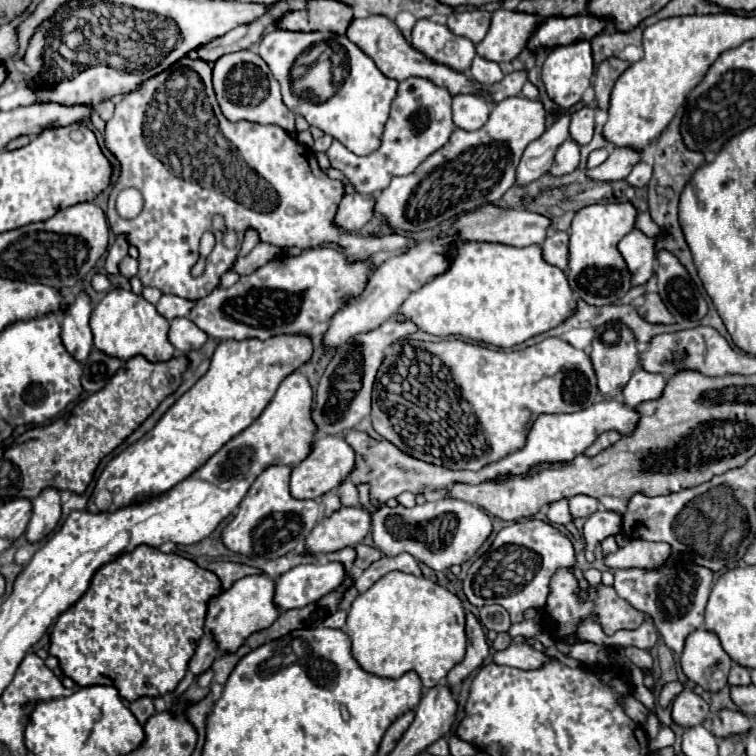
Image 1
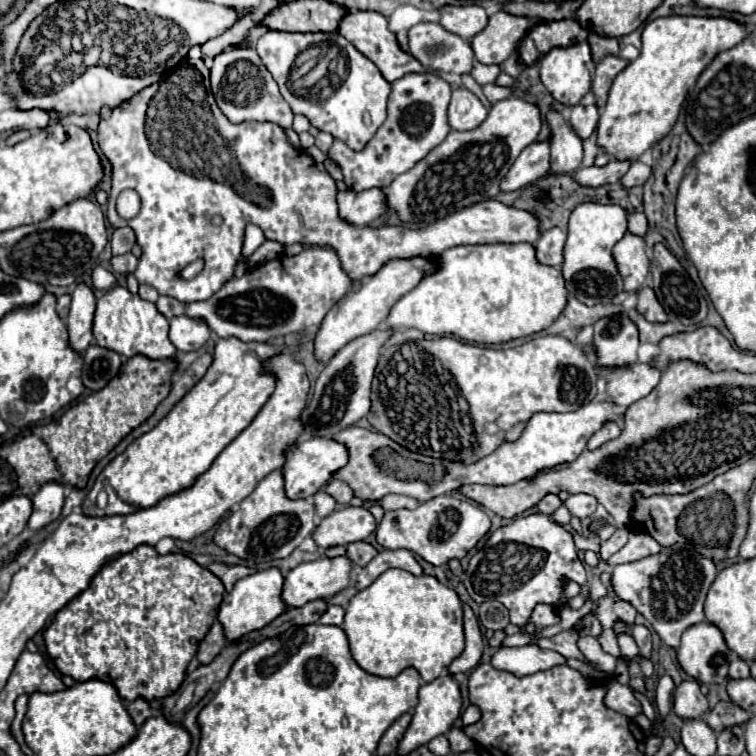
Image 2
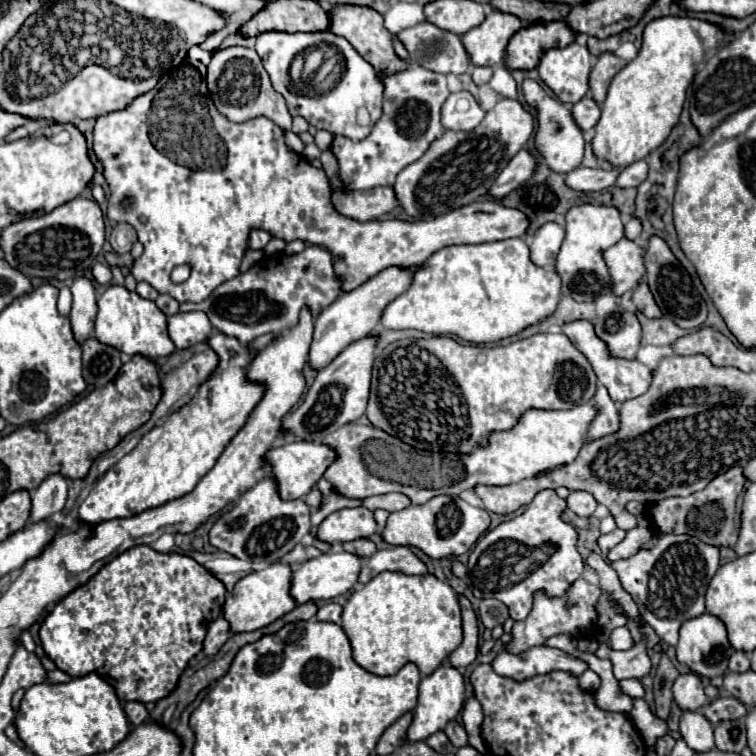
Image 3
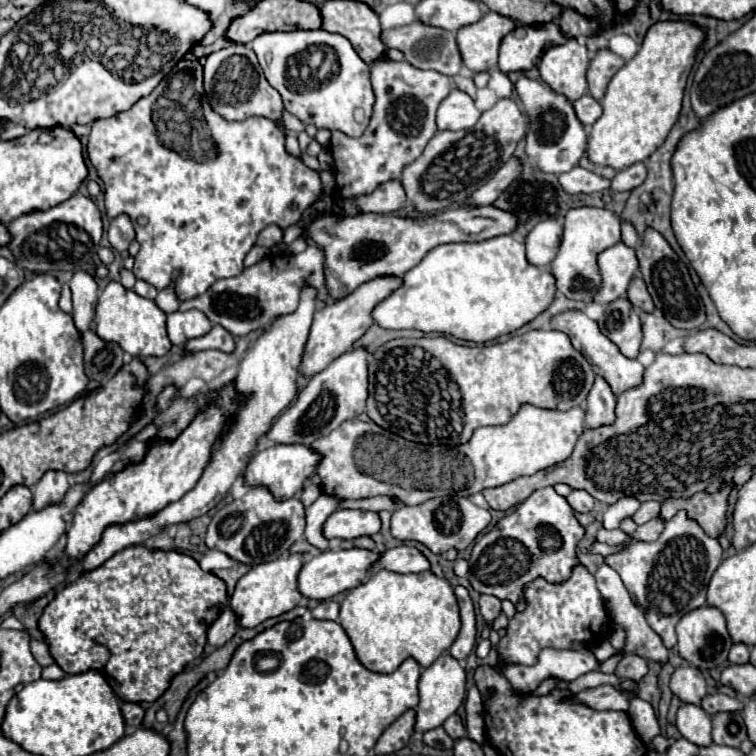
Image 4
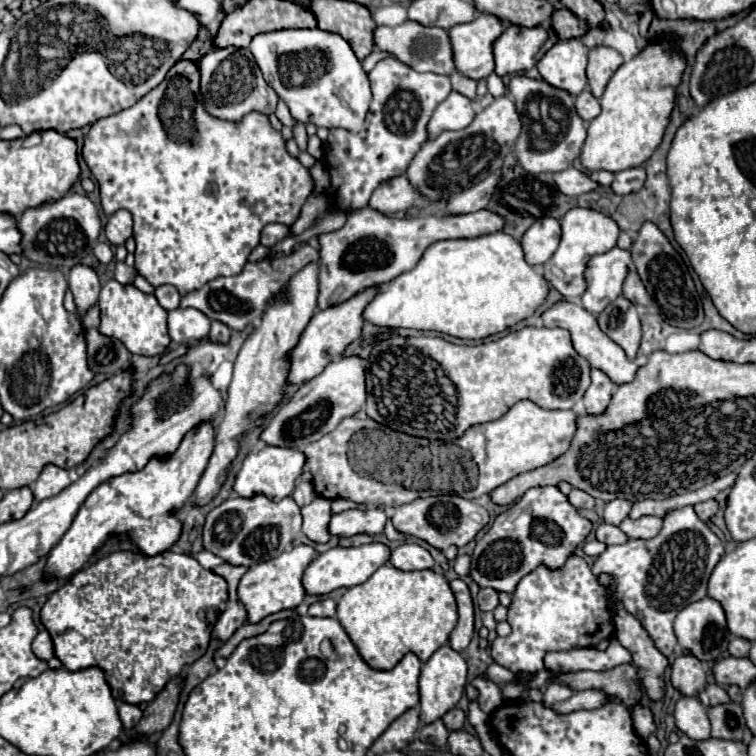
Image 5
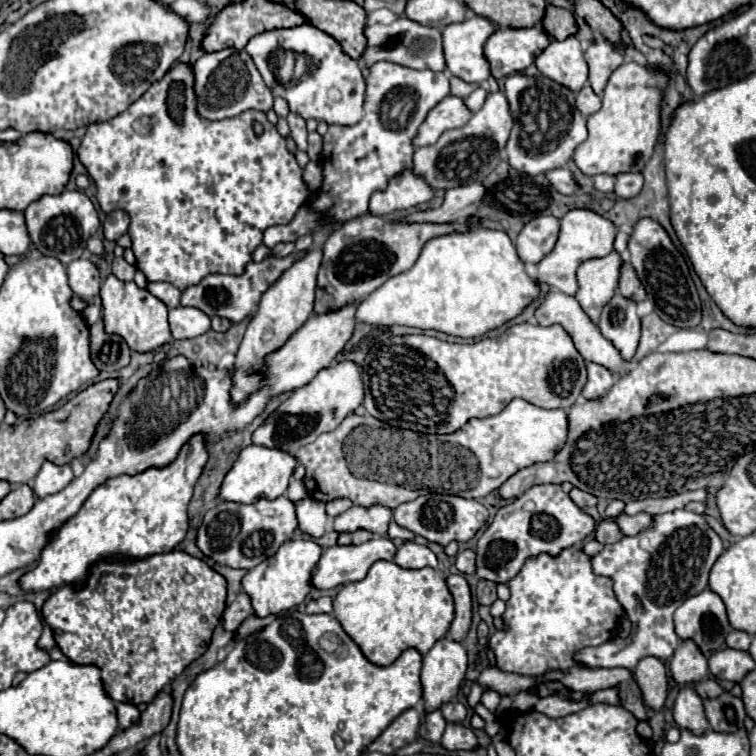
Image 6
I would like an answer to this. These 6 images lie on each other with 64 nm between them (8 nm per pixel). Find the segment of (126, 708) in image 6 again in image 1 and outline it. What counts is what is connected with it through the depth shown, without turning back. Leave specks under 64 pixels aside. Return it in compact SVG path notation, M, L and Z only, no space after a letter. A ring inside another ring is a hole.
M138 698L138 700L130 702L128 708L130 708L130 712L136 716L136 720L138 720L140 724L146 724L146 720L156 712L150 698Z

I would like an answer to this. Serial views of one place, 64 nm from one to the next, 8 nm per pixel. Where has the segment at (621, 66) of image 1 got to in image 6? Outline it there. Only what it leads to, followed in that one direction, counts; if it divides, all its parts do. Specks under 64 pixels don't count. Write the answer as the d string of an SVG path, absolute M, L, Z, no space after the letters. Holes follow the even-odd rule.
M592 40L584 56L586 56L588 70L590 70L588 82L594 88L594 92L602 96L610 74L624 62L624 56L608 40Z

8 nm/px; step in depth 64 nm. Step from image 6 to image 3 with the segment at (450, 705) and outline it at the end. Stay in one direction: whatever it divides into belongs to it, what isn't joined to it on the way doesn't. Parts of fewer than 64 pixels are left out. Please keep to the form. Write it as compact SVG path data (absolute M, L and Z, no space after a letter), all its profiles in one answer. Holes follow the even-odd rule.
M452 720L450 724L446 724L444 732L446 732L446 736L450 738L450 742L452 742L456 748L460 748L460 746L468 744L468 734L466 734L464 726L462 726L462 724L458 724L456 720Z

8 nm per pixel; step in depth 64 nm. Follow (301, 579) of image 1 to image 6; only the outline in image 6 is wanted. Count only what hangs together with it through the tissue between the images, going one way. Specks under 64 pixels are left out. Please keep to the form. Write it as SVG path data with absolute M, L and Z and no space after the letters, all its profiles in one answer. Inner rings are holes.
M376 536L358 546L332 546L322 552L322 558L312 574L316 588L334 588L340 584L362 580L376 560L394 560L396 546L390 538Z

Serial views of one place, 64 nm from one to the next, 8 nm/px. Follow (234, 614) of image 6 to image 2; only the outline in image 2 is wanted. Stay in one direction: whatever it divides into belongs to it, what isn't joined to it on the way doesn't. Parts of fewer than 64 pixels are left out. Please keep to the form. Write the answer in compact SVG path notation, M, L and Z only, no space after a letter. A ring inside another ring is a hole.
M214 622L210 632L206 634L206 638L200 642L200 648L198 648L198 662L200 664L208 664L210 660L214 660L214 656L218 656L218 652L226 646L226 638L224 638L224 632L222 632L222 624Z

